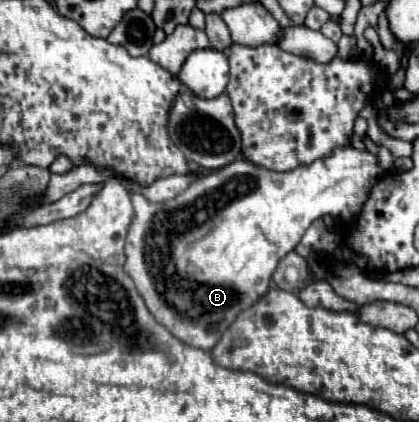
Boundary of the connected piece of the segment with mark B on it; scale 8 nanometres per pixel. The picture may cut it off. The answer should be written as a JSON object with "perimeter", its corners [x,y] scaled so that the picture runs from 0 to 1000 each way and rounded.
{"perimeter":[[[833,339],[828,348],[800,348],[795,367],[780,367],[780,377],[757,377],[742,391],[704,396],[704,405],[685,405],[685,410],[637,405],[628,396],[609,396],[599,382],[556,382],[542,396],[527,396],[518,405],[504,405],[499,415],[475,419],[446,453],[437,453],[432,462],[422,462],[418,472],[403,472],[394,481],[356,481],[346,467],[317,462],[313,472],[317,472],[322,514],[313,524],[313,538],[308,538],[308,552],[303,552],[303,566],[298,566],[298,628],[294,628],[294,637],[322,666],[322,680],[327,680],[332,699],[341,704],[351,732],[375,756],[375,765],[394,770],[437,813],[446,813],[456,822],[470,822],[470,827],[484,827],[484,832],[504,832],[513,822],[513,813],[527,803],[532,784],[566,756],[566,746],[575,737],[594,732],[613,709],[623,709],[642,690],[642,666],[647,666],[647,652],[656,647],[666,618],[690,595],[699,595],[709,585],[709,576],[728,557],[733,538],[747,524],[771,519],[776,509],[795,514],[800,524],[809,519],[809,528],[842,524],[842,509],[852,514],[857,500],[866,495],[866,481],[876,476],[876,462],[885,457],[885,443],[905,429],[905,415],[914,415],[914,396],[905,391],[905,372],[885,358],[876,358],[876,353],[847,353]]]}

